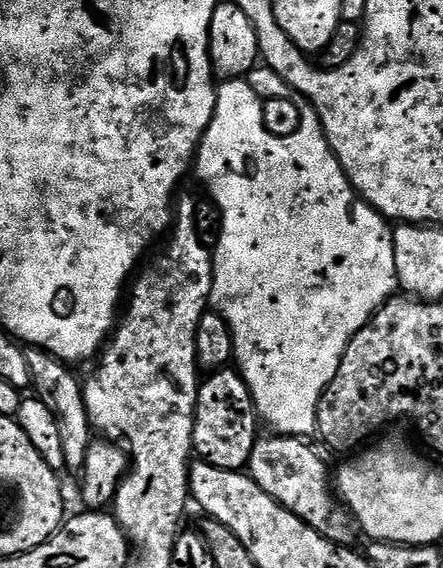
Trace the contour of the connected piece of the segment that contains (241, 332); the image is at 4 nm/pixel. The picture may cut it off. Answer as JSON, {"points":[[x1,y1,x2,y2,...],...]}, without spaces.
{"points":[[246,78,229,79,218,84,215,96,217,105,213,121,209,129,204,133,203,140,199,142,199,150,195,152,193,164,194,174,199,174,201,182,207,186,213,202,219,206,223,214,223,220,219,223,219,240,213,243,213,289,211,290,210,306,219,312,229,325,233,337,233,349,235,357,234,366,243,376,245,385,255,402,255,410,262,422,271,426,270,430,276,435,290,435,292,437,311,437,317,431,317,413,319,402,323,396,323,390,331,384,333,377,337,377,337,369,345,357,345,349,351,344,351,338,370,319,376,311,392,298,400,290,397,277,397,261,393,253,393,237,395,236,392,224,378,211,370,207,359,194,354,185,343,171,343,167,337,161,333,149,323,132,323,126,319,120,319,114,313,109,303,112,303,120,297,129,289,137,277,137,269,133,265,127,263,116,263,99,255,92,255,87]]}

